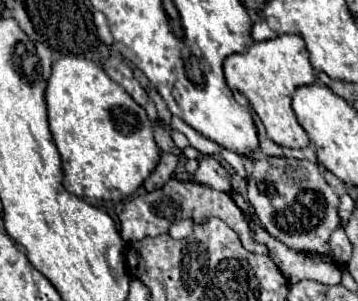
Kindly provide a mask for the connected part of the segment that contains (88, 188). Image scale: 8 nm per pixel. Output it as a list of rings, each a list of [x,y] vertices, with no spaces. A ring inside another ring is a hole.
[[[64,56],[52,64],[52,74],[46,84],[46,106],[50,132],[62,156],[64,180],[62,184],[70,194],[80,198],[98,200],[124,200],[150,176],[160,158],[160,148],[152,138],[152,122],[120,84],[110,80],[106,72],[92,60],[78,56]]]

